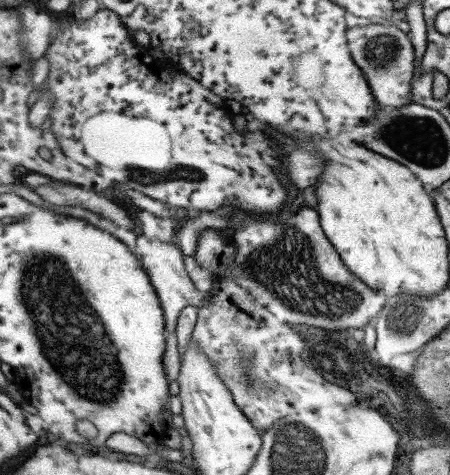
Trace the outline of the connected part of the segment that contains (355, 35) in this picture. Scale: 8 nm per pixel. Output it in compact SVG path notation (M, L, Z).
M391 22L348 30L348 48L362 69L371 93L380 106L400 108L412 102L411 78L414 74L414 47L410 38Z

